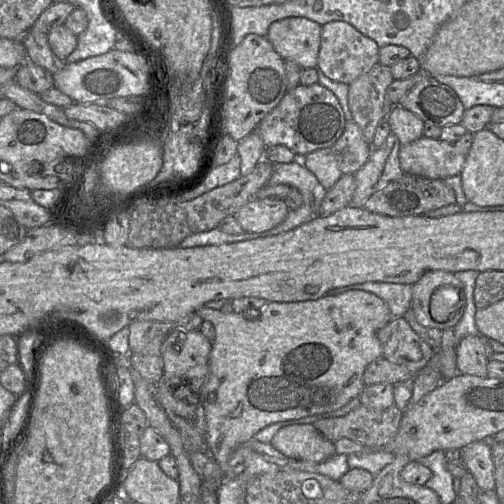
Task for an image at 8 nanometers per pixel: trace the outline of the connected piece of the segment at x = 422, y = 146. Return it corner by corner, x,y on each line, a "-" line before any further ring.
421,136
401,145
399,159
404,174
444,180
460,175
466,155
458,152
453,143

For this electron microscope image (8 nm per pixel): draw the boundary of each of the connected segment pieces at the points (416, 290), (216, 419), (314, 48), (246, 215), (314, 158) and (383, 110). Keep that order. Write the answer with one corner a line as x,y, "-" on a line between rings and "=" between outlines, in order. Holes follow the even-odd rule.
445,270
427,271
413,284
411,309
416,320
431,328
439,330
453,329
462,318
466,306
463,283
452,272
-
442,285
451,285
460,291
460,308
456,311
453,319
446,322
436,321
430,313
430,302
433,292
=
362,290
325,295
317,300
269,302
260,312
248,309
242,314
225,313
204,305
196,313
215,328
202,404
206,442
227,480
236,477
229,464
233,452
263,428
281,421
331,412
358,397
366,387
362,379
365,368
383,357
378,332
393,318
383,299
=
288,17
273,22
266,38
284,61
291,61
302,69
317,68
322,26
303,17
=
253,198
233,216
245,232
261,233
282,223
288,212
285,199
=
331,148
316,150
301,160
327,190
331,189
343,175
=
377,63
349,85
348,104
353,121
370,145
378,125
387,120
392,109
386,91
393,80
391,67

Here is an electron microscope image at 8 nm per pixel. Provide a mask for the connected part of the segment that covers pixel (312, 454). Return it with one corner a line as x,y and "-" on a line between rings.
313,424
282,427
271,444
287,457
323,462
337,454
334,443
324,437

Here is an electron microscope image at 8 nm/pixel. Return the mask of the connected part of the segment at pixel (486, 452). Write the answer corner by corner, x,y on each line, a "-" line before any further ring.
490,441
474,442
462,451
462,463
470,472
482,492
493,491
495,488
494,462
491,454

